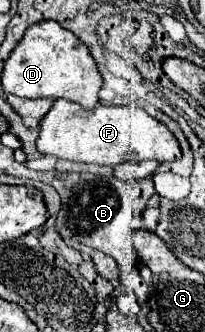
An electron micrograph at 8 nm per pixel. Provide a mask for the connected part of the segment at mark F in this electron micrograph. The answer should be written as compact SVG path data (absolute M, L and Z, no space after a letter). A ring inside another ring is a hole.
M55 100L47 116L41 120L41 132L37 138L37 150L41 154L53 154L63 160L75 162L93 162L103 166L117 166L119 162L131 160L175 160L181 158L181 148L175 136L151 118L143 108L131 104L127 106L97 106L93 110L85 110L69 100Z

